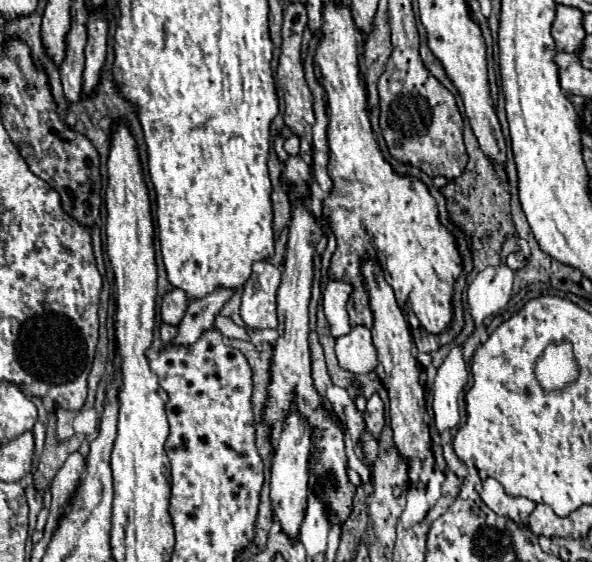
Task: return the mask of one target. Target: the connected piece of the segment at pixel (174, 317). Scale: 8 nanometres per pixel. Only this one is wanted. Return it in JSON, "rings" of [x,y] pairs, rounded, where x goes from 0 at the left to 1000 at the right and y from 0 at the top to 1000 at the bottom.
{"rings":[[[291,514],[284,525],[277,525],[274,532],[274,546],[270,546],[270,560],[274,571],[284,578],[301,578],[301,571],[307,568],[311,553],[318,546],[318,532],[314,521],[304,514]]]}

